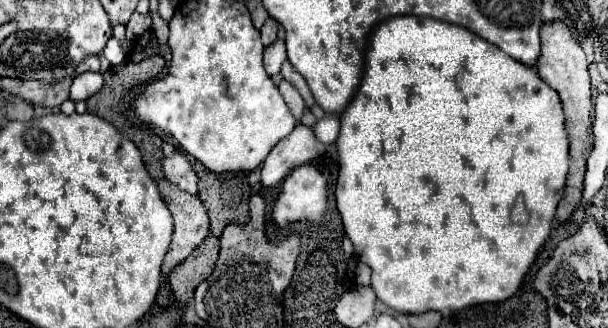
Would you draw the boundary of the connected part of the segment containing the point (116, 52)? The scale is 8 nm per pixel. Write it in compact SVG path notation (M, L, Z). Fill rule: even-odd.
M114 36L107 42L102 55L110 62L111 66L117 66L126 60L126 55L122 51L121 43Z

